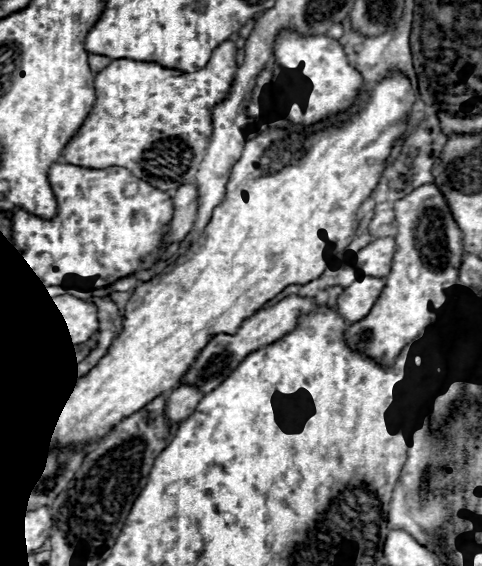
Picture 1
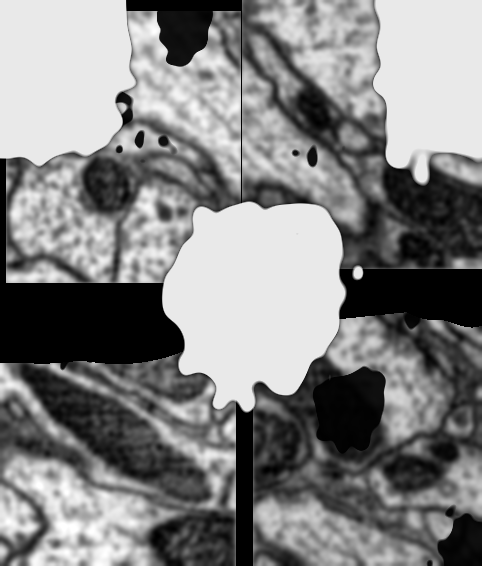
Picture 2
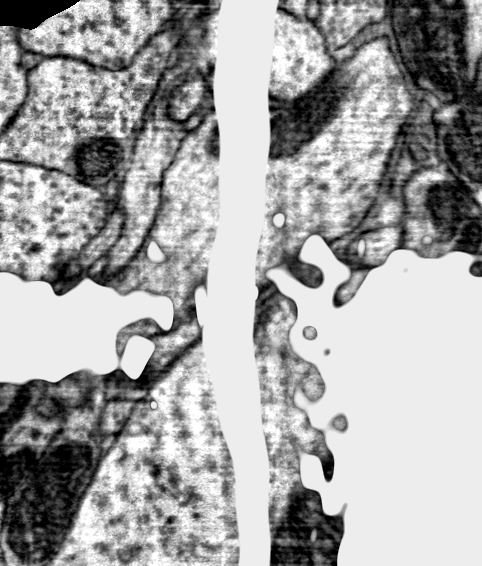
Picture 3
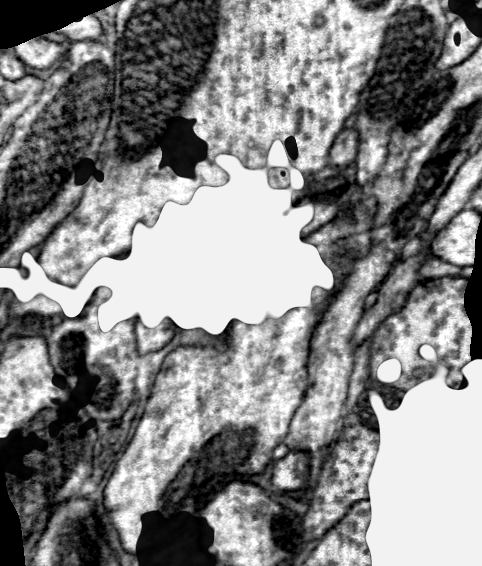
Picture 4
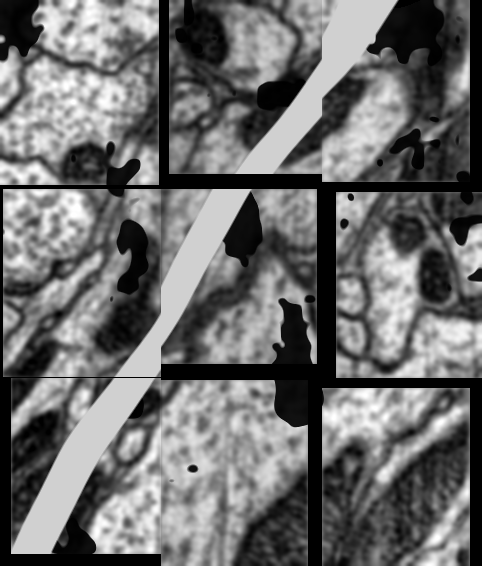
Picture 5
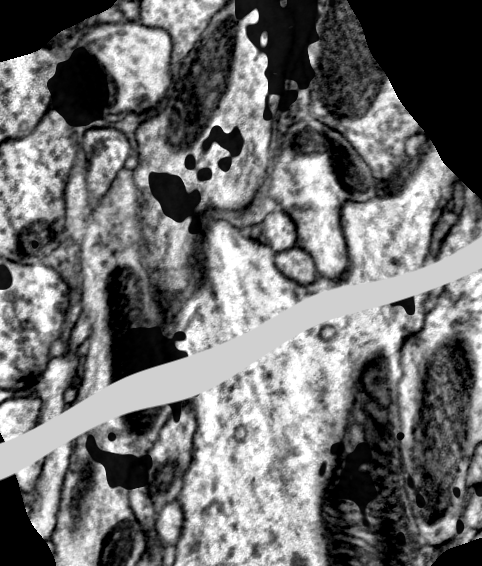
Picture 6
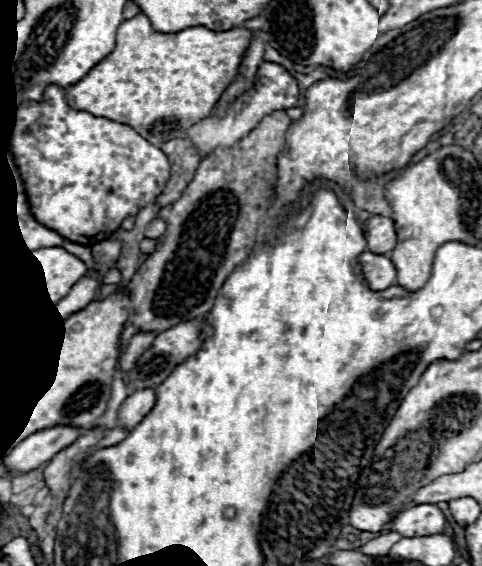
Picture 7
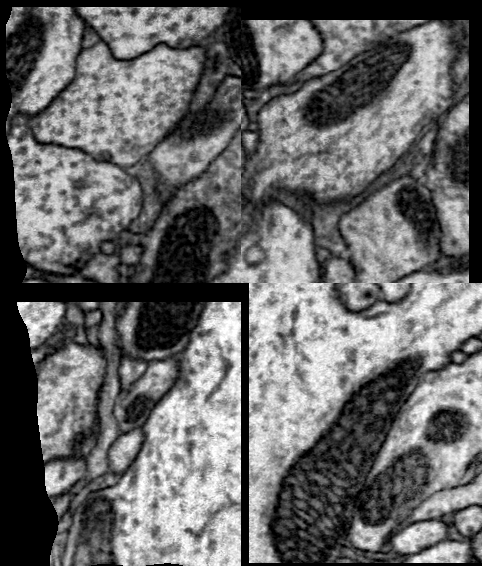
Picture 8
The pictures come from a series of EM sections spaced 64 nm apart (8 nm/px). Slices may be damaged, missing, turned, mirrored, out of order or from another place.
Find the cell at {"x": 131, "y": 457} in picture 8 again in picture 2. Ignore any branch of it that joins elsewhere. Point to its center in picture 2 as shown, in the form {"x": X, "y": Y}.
{"x": 352, "y": 136}

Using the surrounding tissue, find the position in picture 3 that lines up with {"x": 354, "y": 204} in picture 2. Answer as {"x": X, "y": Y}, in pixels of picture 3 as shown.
{"x": 53, "y": 410}

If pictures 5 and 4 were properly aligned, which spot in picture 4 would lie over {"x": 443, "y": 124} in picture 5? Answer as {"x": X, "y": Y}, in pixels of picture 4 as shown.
{"x": 61, "y": 507}

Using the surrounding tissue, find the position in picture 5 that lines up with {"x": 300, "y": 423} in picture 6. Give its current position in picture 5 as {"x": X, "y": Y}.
{"x": 264, "y": 447}

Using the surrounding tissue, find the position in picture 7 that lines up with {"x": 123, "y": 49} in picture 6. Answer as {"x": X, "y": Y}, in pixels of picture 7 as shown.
{"x": 340, "y": 15}

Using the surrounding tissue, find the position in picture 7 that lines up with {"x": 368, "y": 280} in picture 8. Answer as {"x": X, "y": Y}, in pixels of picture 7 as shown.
{"x": 408, "y": 241}

